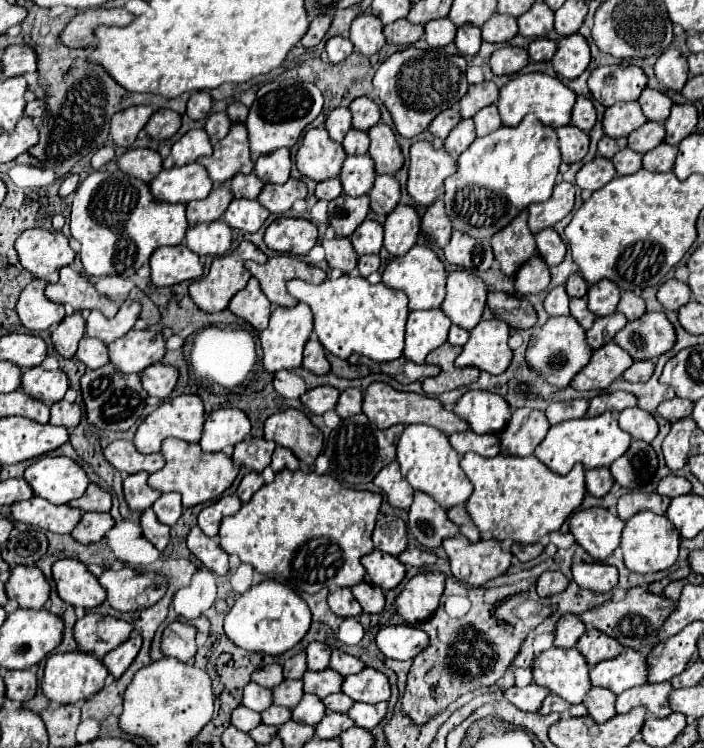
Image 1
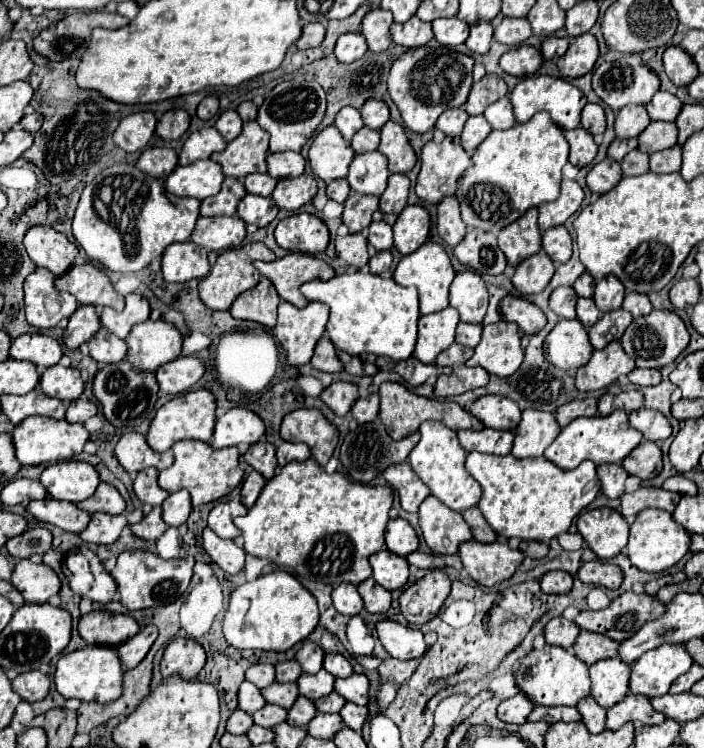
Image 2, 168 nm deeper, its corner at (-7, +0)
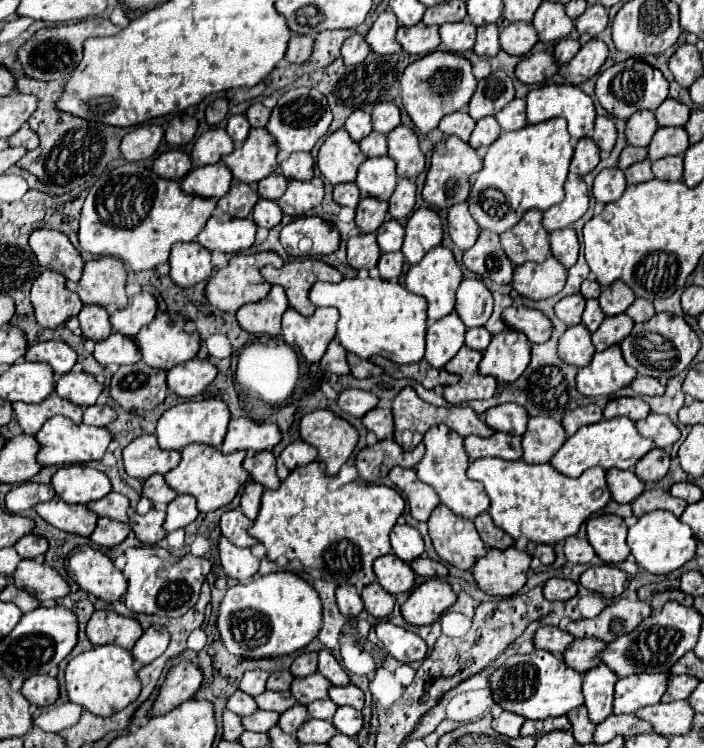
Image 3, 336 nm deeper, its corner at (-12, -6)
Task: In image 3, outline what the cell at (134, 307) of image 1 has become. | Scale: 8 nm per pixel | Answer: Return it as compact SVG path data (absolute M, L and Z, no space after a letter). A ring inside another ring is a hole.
M142 291L132 297L126 309L114 311L110 315L110 323L114 331L120 331L124 333L124 337L134 339L136 333L156 317L156 313L158 313L156 299L148 291Z

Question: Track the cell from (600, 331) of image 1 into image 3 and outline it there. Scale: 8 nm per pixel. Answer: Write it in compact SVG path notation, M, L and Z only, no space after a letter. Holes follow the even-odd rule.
M626 313L606 317L598 327L598 331L592 333L592 343L596 351L604 351L610 345L618 345L632 331L632 327L634 327L634 321Z

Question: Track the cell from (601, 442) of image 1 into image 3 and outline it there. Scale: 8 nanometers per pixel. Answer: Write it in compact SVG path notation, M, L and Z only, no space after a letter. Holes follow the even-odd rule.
M614 417L610 421L602 419L600 423L594 423L594 425L588 425L588 427L580 427L580 431L576 431L576 435L566 439L564 447L560 447L560 451L552 457L550 465L556 467L560 473L564 473L568 477L578 477L582 471L586 471L588 467L596 467L596 465L602 467L602 469L612 469L612 467L630 469L650 449L652 449L652 439L642 437L636 431L632 419Z

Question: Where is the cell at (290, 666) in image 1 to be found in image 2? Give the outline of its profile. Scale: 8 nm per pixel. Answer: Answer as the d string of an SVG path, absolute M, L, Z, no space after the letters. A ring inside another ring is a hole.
M285 661L285 663L277 663L275 665L275 679L279 683L295 681L299 675L301 675L301 669L299 669L297 661Z

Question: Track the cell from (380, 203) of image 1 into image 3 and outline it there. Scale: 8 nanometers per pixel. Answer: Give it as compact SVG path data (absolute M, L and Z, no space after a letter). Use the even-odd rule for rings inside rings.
M400 179L388 203L390 203L390 215L394 219L406 217L416 203L416 185L410 179Z

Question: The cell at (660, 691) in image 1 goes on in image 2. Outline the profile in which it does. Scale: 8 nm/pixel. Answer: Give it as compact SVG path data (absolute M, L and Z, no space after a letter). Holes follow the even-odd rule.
M625 695L617 705L607 709L605 727L615 731L627 721L633 721L633 723L637 721L641 725L659 725L665 721L665 717L661 713L655 713L655 709L651 709L651 703L647 697Z

